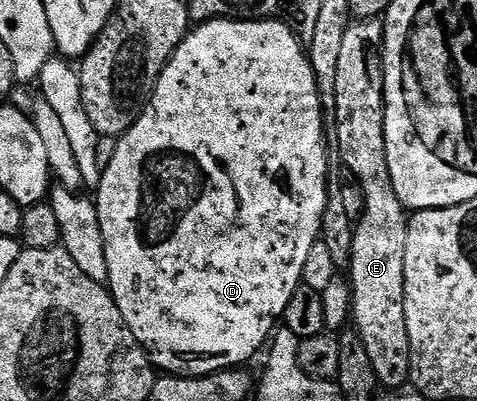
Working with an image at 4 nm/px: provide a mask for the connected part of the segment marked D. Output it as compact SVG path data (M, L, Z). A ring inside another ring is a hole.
M213 18L209 21L199 23L195 28L189 29L184 38L178 44L178 48L170 56L166 68L158 76L156 86L152 89L152 94L148 97L147 104L144 105L144 111L140 113L136 123L125 132L119 135L116 147L114 148L114 160L100 176L100 185L95 187L94 203L97 208L98 220L101 221L102 237L105 240L105 258L106 272L108 273L108 293L118 304L118 312L122 312L122 320L126 320L126 328L138 340L138 344L148 353L148 359L157 371L163 372L168 376L187 376L189 378L200 378L204 374L216 374L220 370L231 370L233 368L243 367L244 362L248 362L256 353L265 349L266 343L273 337L278 323L283 319L286 312L286 304L290 304L290 296L302 285L304 277L302 276L302 264L306 264L306 256L310 253L310 248L321 241L320 229L322 228L322 216L326 200L328 199L328 146L324 143L324 133L326 127L324 124L324 105L320 102L320 93L314 80L314 72L310 68L305 47L302 45L296 33L284 22L277 22L270 18L258 18L255 20L237 20L235 18Z

